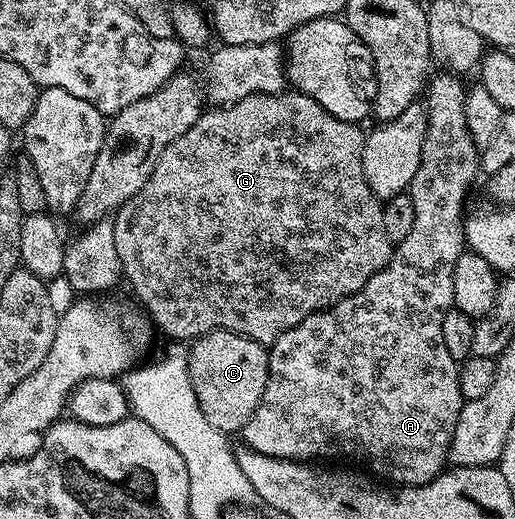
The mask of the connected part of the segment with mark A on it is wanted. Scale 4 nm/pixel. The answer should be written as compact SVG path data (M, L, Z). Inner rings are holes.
M441 71L438 72L437 78L434 76L427 85L427 97L429 93L429 101L427 100L427 112L429 118L427 119L427 135L423 139L423 155L419 159L419 171L415 171L415 179L411 179L407 194L409 195L412 206L414 208L414 222L411 226L411 233L407 235L405 239L395 245L393 250L393 258L390 259L388 265L385 268L378 271L375 275L371 275L371 279L367 279L367 283L359 291L355 291L355 295L350 297L344 297L339 303L335 303L331 309L320 309L317 313L307 315L307 319L303 319L303 323L299 323L295 327L291 327L285 333L279 335L277 342L271 346L268 346L269 350L269 378L267 379L267 387L263 391L263 399L259 399L259 407L255 407L255 415L251 415L251 419L246 423L243 430L243 438L245 437L244 444L248 448L259 451L263 455L268 457L278 457L279 459L287 459L288 461L304 461L306 463L316 462L316 457L350 457L353 461L358 461L361 466L364 467L370 474L376 475L382 482L392 483L397 487L404 487L407 485L422 485L428 481L433 481L440 475L441 472L446 468L447 462L449 461L449 444L451 439L455 435L455 423L459 423L459 415L461 414L461 407L463 404L463 398L459 391L459 375L461 374L459 368L459 362L453 358L447 347L443 343L443 315L447 315L447 311L453 308L453 292L455 291L455 263L459 259L459 255L466 252L467 246L465 244L465 219L467 216L467 208L465 209L465 200L469 197L469 188L473 185L473 180L479 177L479 147L471 139L471 135L467 131L467 115L465 114L465 95L467 92L466 86L461 86L462 78L454 75L452 72Z

